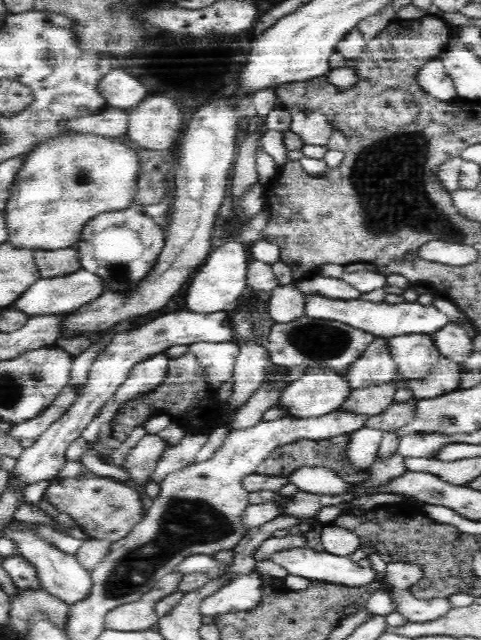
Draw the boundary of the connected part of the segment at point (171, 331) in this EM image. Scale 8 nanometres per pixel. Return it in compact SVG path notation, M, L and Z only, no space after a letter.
M175 307L175 310L161 314L157 318L141 324L137 328L131 328L126 332L117 334L117 338L109 344L109 348L97 358L97 362L91 366L87 386L81 392L81 398L61 415L39 438L21 448L20 456L16 465L20 480L26 484L33 484L37 480L54 480L61 471L65 459L65 448L81 441L83 428L91 422L91 418L99 412L117 392L119 386L129 377L131 370L157 354L163 353L168 347L174 345L189 345L195 342L230 342L237 340L237 326L233 321L230 310L217 312L195 312L185 307Z

